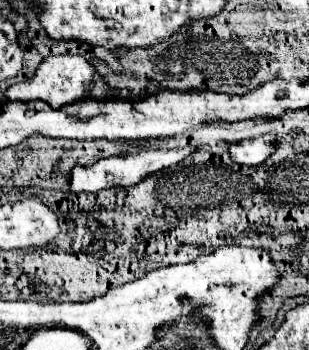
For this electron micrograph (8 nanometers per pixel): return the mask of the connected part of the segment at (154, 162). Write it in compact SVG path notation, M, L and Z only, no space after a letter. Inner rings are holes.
M186 146L182 150L142 150L136 154L124 154L124 156L110 156L102 158L92 166L76 166L70 172L70 192L98 192L104 188L114 188L114 186L134 186L142 178L146 178L152 172L158 172L160 168L172 166L172 162L180 162L184 156L192 154L194 146ZM166 156L170 160L166 160Z

